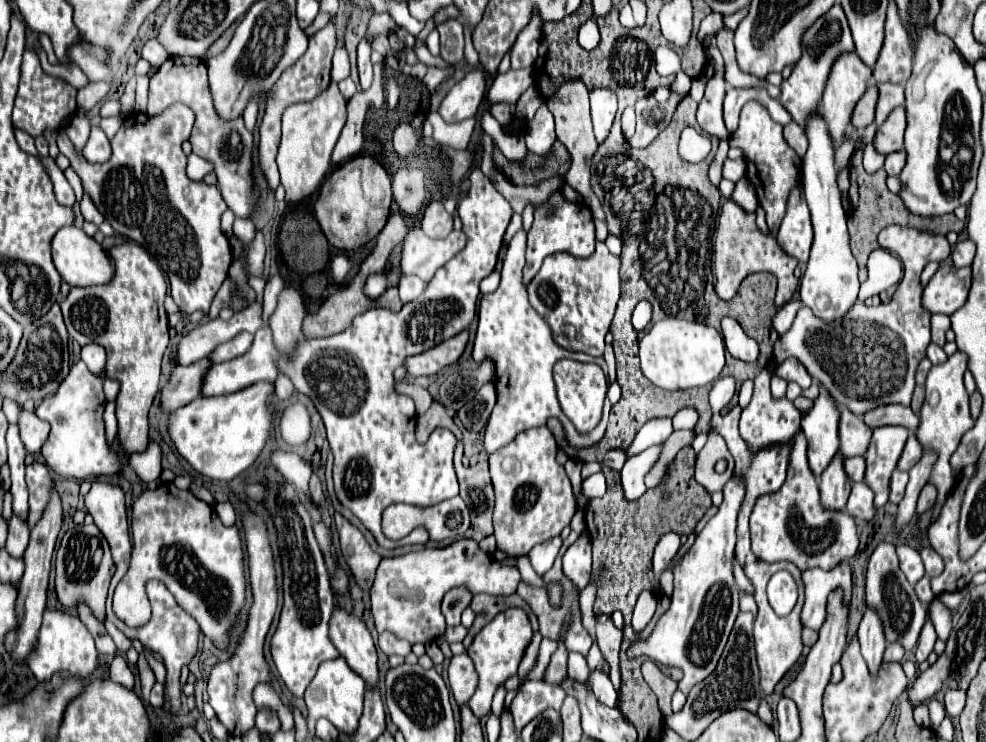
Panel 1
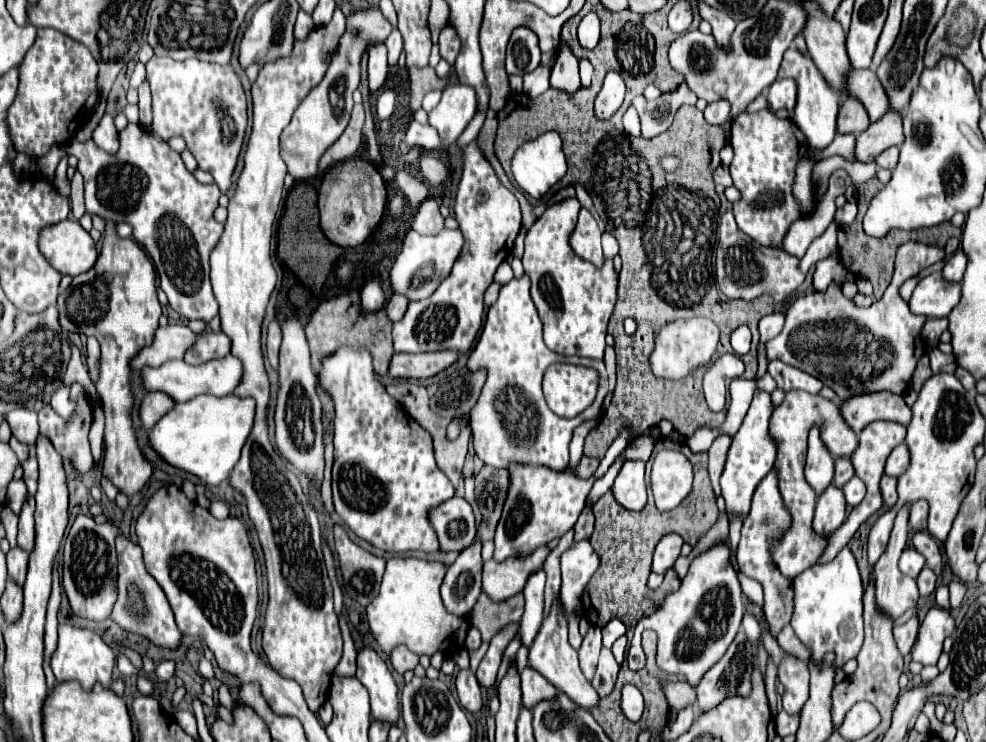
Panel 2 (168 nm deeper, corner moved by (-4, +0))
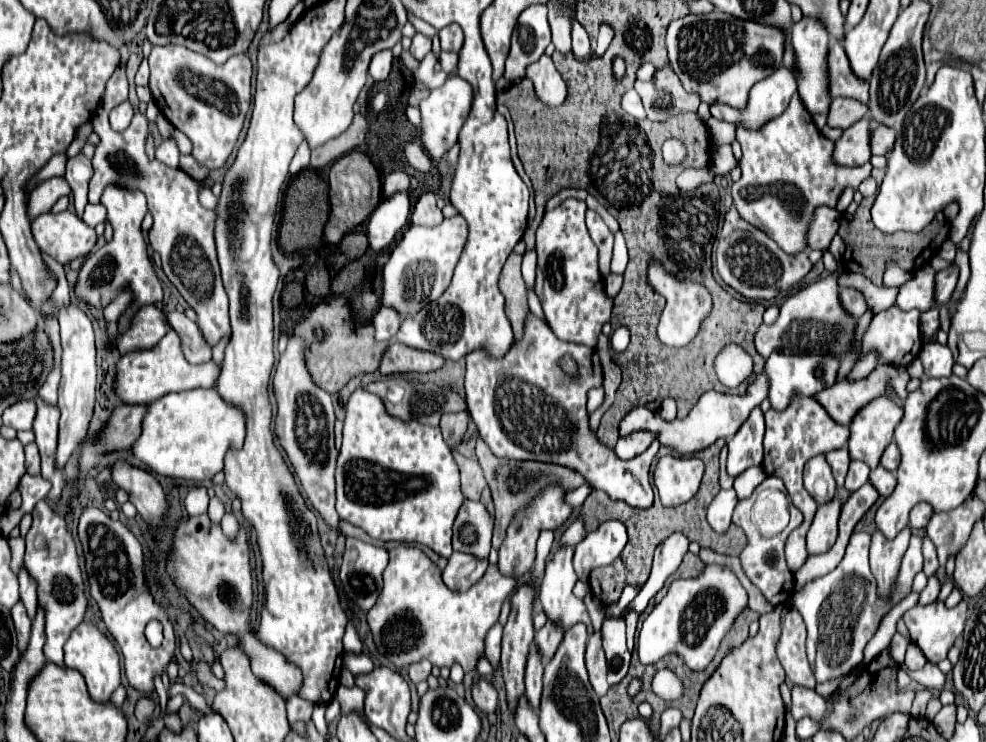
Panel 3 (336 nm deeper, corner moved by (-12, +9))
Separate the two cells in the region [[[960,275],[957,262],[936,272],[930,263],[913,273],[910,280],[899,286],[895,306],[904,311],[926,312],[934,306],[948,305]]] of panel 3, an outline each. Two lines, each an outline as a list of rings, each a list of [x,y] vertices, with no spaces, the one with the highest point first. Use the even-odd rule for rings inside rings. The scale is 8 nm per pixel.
[[[951,262],[949,268],[944,268],[937,272],[937,278],[935,279],[935,306],[948,305],[948,301],[958,283],[959,275],[960,269],[957,262]]]
[[[930,263],[913,273],[910,280],[899,286],[895,306],[904,311],[926,312],[935,306],[935,279],[937,272]]]

